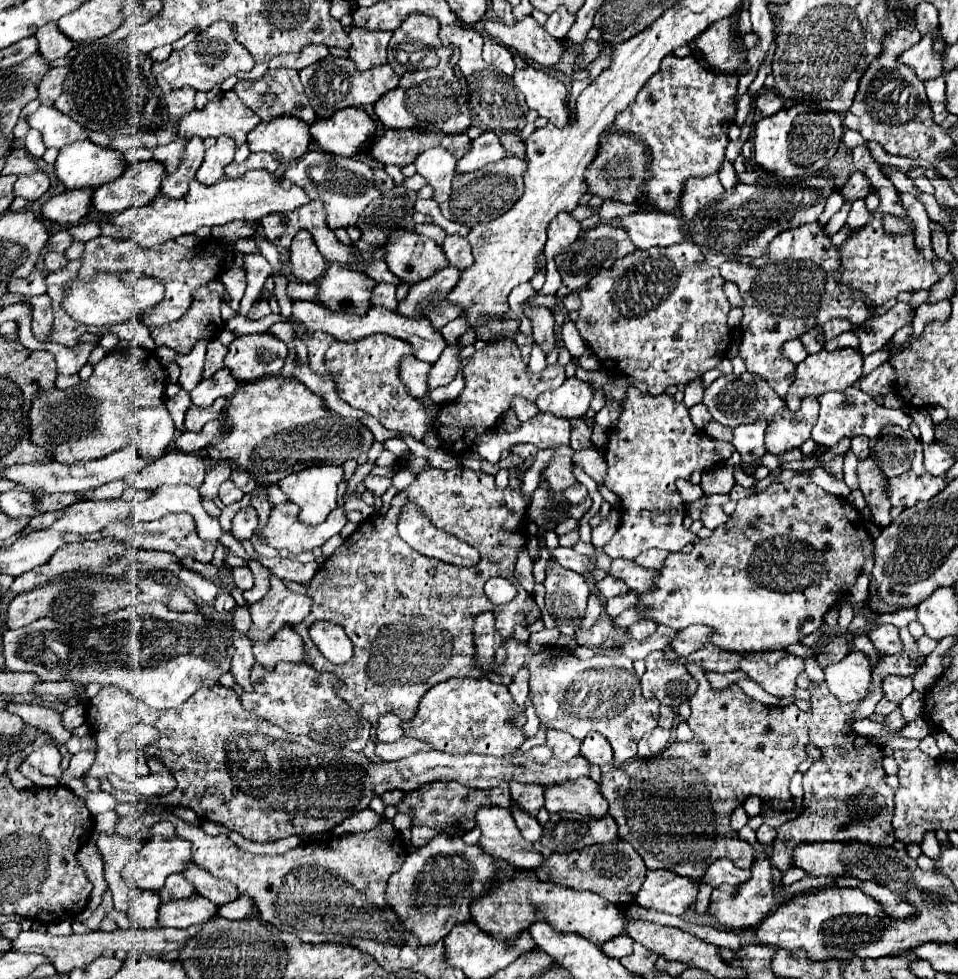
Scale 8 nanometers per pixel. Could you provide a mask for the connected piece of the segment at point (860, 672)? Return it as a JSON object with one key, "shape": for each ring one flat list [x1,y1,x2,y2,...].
{"shape":[[850,652,838,664,824,668,826,686,840,702,854,702,862,700,868,692,870,684,870,664,864,652]]}

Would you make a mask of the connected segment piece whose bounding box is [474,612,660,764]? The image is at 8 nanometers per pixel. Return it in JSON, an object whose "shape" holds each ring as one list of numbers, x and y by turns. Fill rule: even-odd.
{"shape":[[482,612,476,616,474,620,474,660,478,668,484,668,488,672,494,674,508,674,514,676,518,674,520,668,528,668,530,670,530,700,536,708,536,716,540,718,542,728,550,730,564,730,568,734,572,734,578,740,584,740,588,732,598,732,602,736,608,738,612,750,614,750,614,758,616,764,624,764,628,760,632,760,636,756,636,744,638,740,650,732,652,728,658,726,658,708,660,702,656,702,654,698,644,698,640,692,640,676,636,674,632,660,618,654,594,654,588,660,580,660,576,658,572,652,560,648,560,646,544,646,542,650,534,652,528,642,518,642,516,638,502,638,500,632,496,632,496,614,494,612],[504,646,506,648,506,658,504,662,496,664,494,656,496,656,496,648]]}

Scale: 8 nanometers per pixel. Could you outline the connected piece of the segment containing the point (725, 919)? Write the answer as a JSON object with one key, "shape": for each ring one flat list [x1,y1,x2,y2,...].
{"shape":[[758,854,752,864,752,878,740,886,722,884,714,888,708,914,712,914,726,928,754,928,760,924,774,906,774,884,772,884,772,866,766,854]]}

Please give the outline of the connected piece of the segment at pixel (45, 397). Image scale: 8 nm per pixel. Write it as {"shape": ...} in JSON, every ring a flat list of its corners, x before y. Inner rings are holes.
{"shape":[[140,346,114,350,94,366,94,374,82,380,78,390,40,390,40,398,32,402,30,412,32,442,44,446,62,464,108,456,130,444,136,434,134,412,144,406,160,406,164,390,166,368,154,356,144,358,144,348]]}

